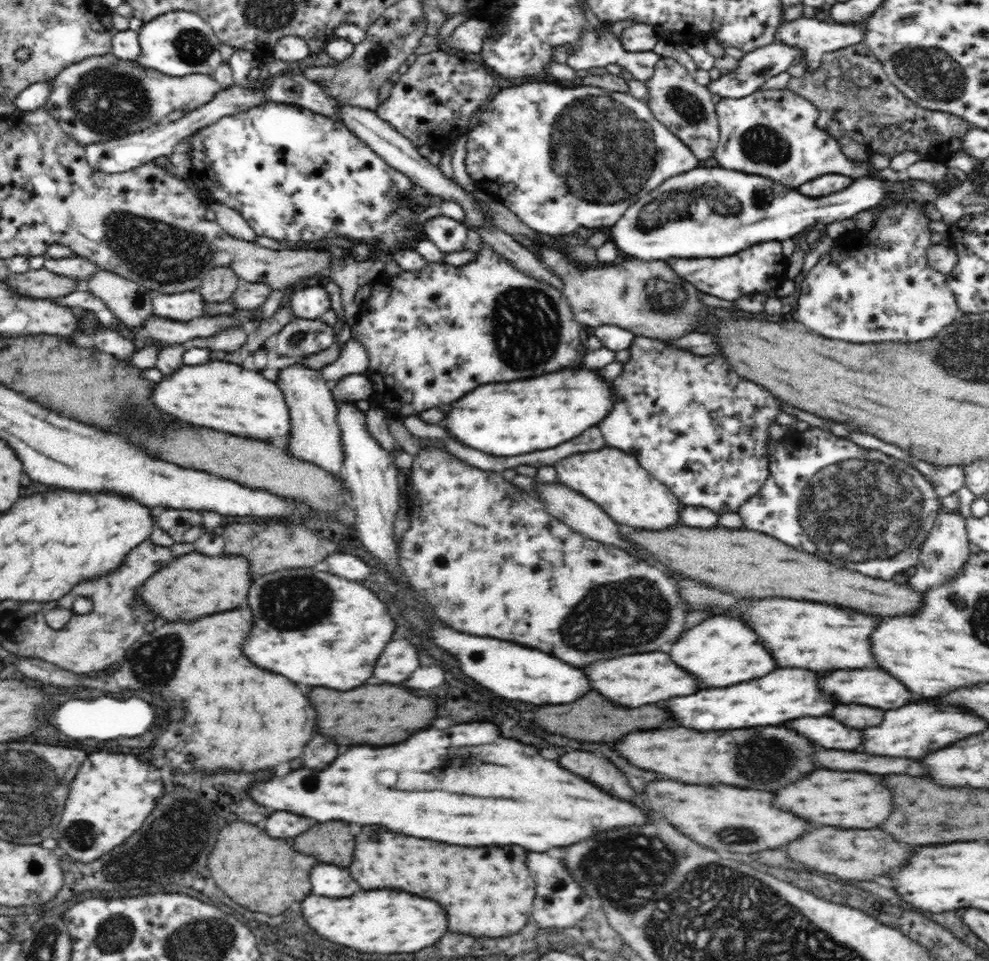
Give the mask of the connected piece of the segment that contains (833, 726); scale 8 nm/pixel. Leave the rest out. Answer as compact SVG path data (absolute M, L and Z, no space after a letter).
M822 716L822 718L796 718L790 722L784 722L788 730L794 730L802 734L804 738L812 740L818 746L824 748L840 748L840 750L852 750L856 746L856 730L840 724L834 718Z

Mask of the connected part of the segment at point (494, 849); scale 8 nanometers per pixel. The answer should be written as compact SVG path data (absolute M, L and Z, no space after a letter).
M364 826L360 834L356 834L356 854L350 864L352 878L364 888L400 888L422 898L432 898L442 904L448 916L448 928L454 932L470 934L470 936L510 936L522 930L530 918L535 905L536 883L526 866L528 852L520 846L448 846L444 842L434 840L418 840L404 838L402 834L392 834L382 826Z

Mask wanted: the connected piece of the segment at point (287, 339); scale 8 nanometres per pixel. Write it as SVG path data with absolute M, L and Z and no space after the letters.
M294 318L276 334L276 354L301 359L330 348L336 340L334 329L324 321Z

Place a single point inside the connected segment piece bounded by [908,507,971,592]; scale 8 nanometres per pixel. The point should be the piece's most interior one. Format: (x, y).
(944, 553)

